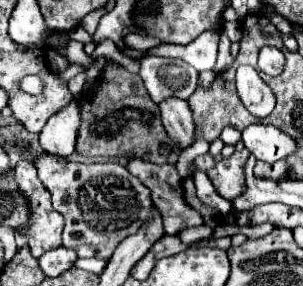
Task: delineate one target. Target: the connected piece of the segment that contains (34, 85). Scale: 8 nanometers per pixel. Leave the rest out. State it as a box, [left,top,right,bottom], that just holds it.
[19,76,43,94]

